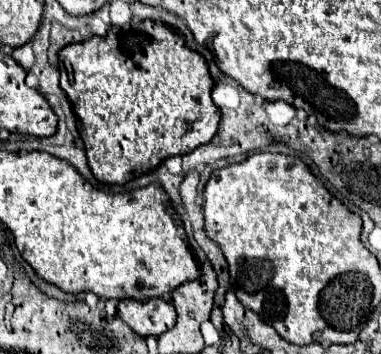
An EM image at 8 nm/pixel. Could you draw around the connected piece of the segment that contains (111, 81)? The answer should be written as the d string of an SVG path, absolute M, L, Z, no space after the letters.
M145 20L131 24L129 32L119 34L121 48L117 50L117 28L111 26L105 38L89 38L79 44L69 44L59 52L63 64L61 88L67 94L75 116L81 124L81 140L93 176L101 184L125 184L145 172L155 170L171 156L183 156L211 142L219 124L219 110L211 100L213 80L205 58L185 46L185 38L163 22Z

